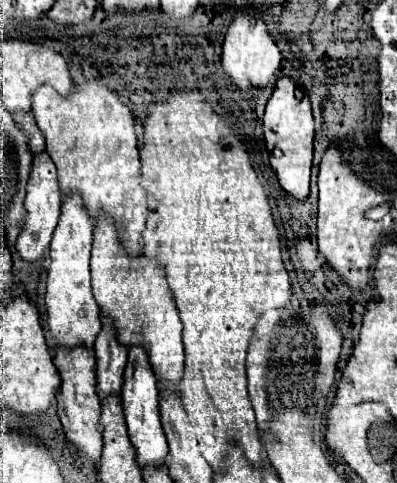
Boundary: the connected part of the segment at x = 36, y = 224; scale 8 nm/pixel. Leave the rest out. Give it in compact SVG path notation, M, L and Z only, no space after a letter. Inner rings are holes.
M46 151L38 153L38 155L34 155L30 179L28 179L28 185L26 185L26 201L24 201L26 215L24 215L22 233L16 239L16 249L22 255L22 259L26 259L28 263L40 265L44 261L46 247L50 245L52 233L54 233L58 217L60 217L60 205L62 205L62 191L58 187L56 165Z

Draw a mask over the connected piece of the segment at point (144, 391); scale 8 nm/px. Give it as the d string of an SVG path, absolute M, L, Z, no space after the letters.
M132 345L128 349L128 365L124 371L124 385L122 385L122 405L124 405L130 441L134 443L136 453L138 453L138 465L140 467L144 467L148 463L162 465L168 455L168 443L166 443L162 423L160 423L156 375L152 371L150 357L146 355L146 349L142 345Z

